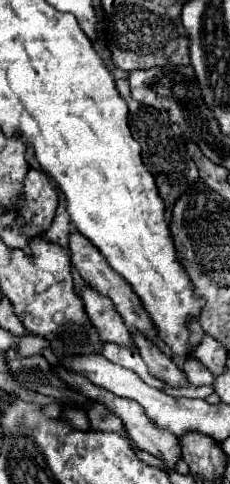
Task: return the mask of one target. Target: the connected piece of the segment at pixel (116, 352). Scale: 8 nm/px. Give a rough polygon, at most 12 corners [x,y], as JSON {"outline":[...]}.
{"outline":[[106,343],[102,355],[134,369],[148,385],[168,387],[150,375],[138,349]]}

